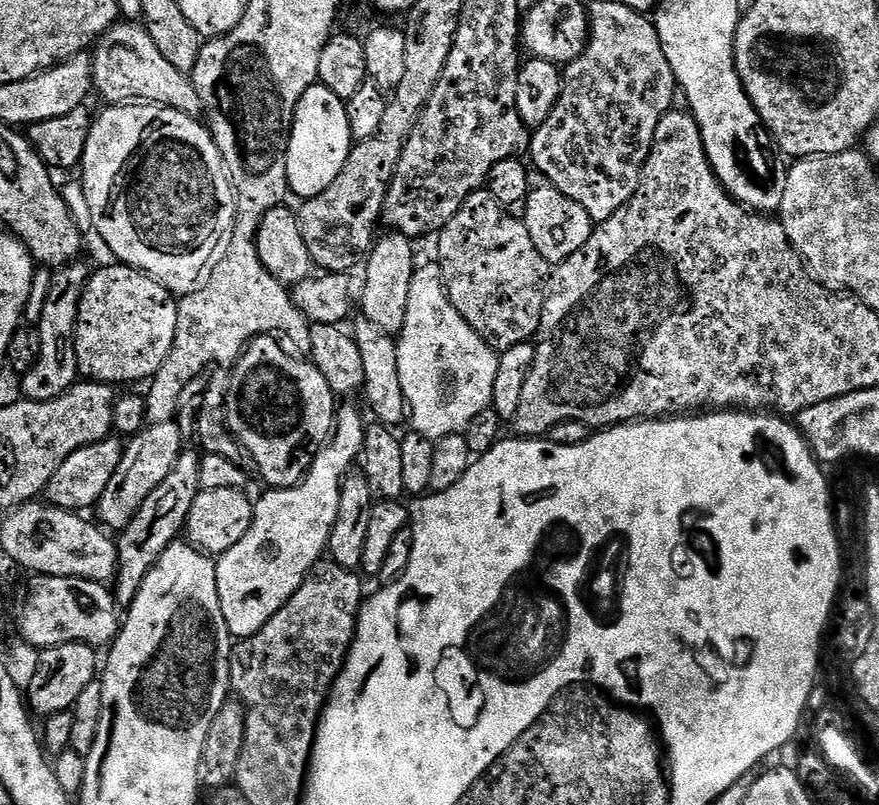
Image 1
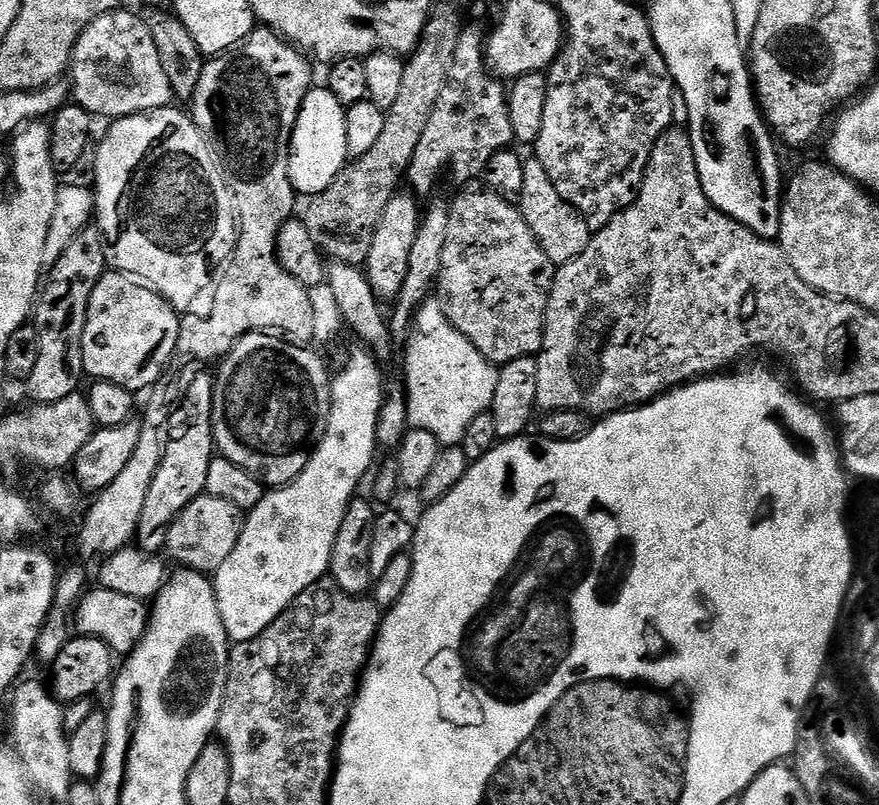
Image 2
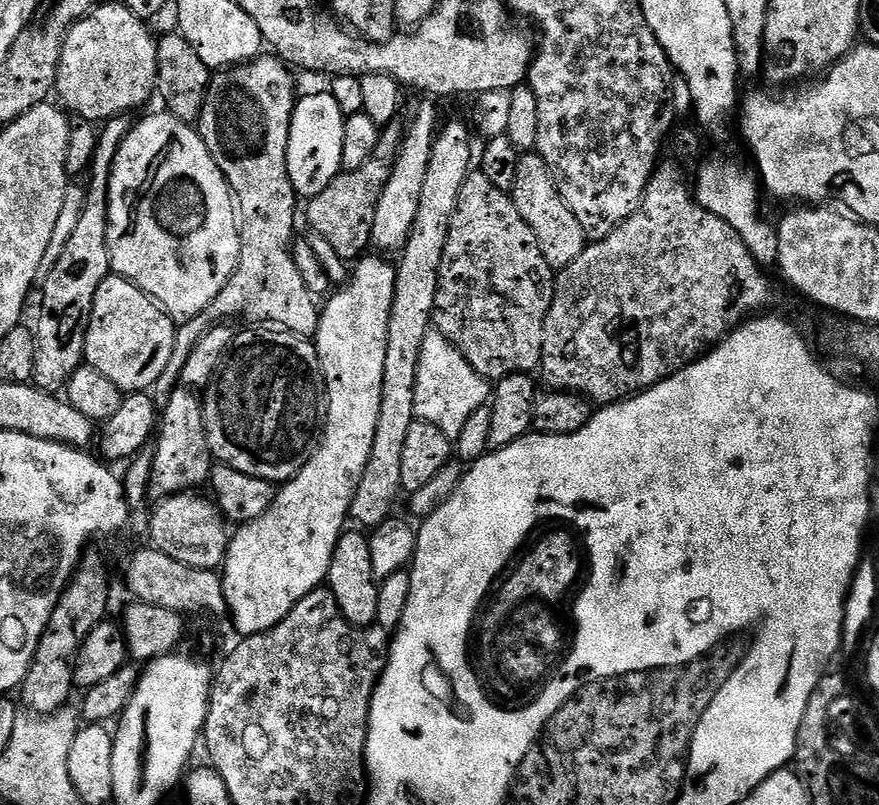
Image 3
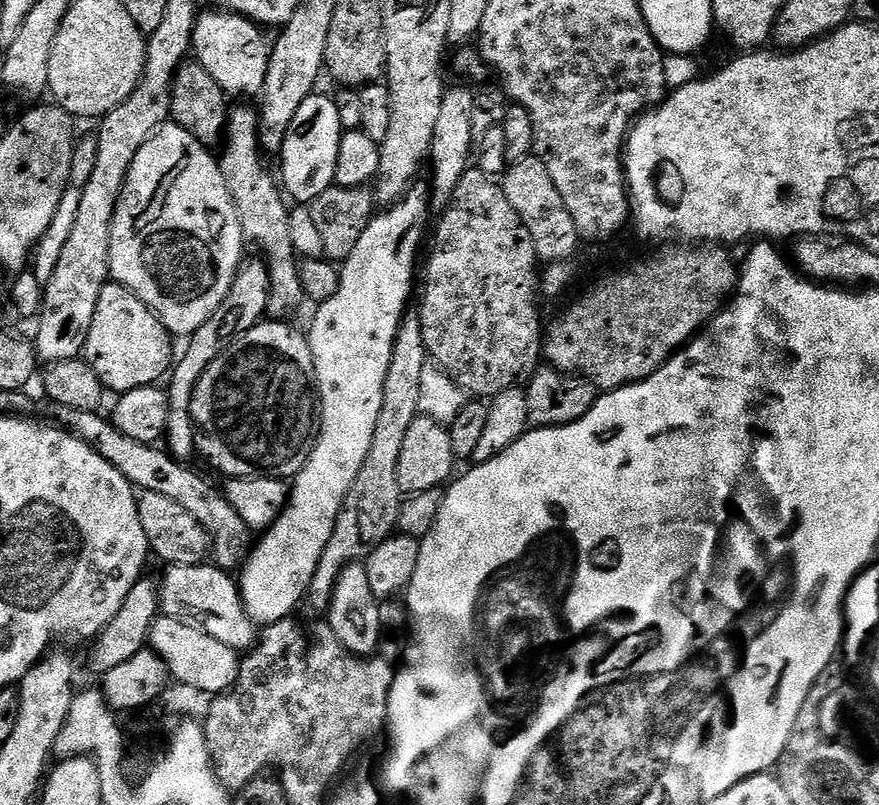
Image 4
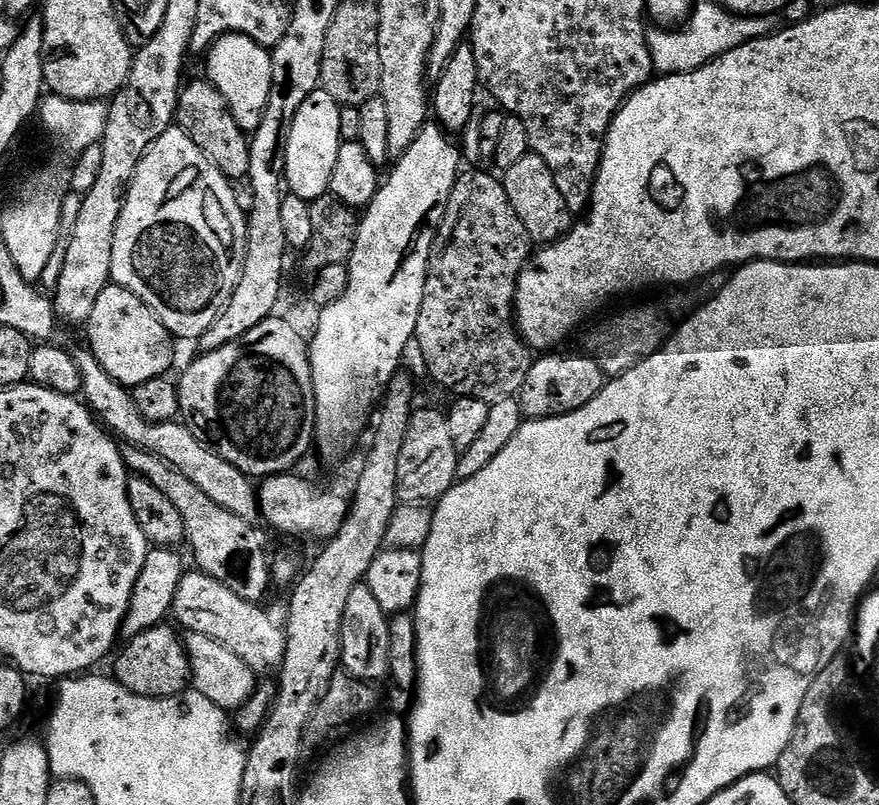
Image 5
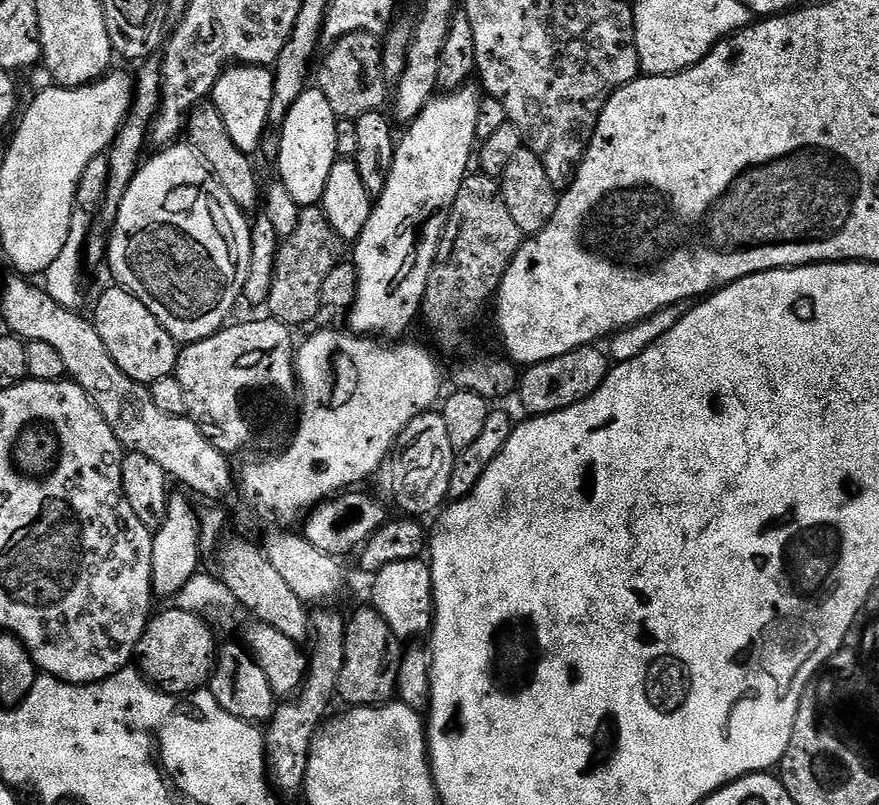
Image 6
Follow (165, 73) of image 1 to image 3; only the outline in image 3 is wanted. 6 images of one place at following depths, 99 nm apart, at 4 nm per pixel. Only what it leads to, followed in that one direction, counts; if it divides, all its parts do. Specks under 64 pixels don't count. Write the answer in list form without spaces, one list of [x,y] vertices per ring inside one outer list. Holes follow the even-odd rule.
[[[105,2],[88,16],[83,16],[66,34],[62,54],[58,62],[56,79],[57,97],[61,96],[63,107],[69,113],[77,112],[84,122],[103,122],[113,116],[132,114],[156,92],[156,41],[155,35],[148,33],[149,25],[128,8],[127,3]]]

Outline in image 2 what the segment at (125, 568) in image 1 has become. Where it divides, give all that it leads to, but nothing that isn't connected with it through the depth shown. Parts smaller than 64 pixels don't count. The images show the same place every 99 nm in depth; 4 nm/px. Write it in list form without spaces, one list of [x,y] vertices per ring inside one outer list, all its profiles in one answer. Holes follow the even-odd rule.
[[[204,374],[197,375],[196,381],[186,396],[186,403],[173,411],[167,425],[164,438],[162,462],[158,465],[158,474],[154,474],[154,483],[150,485],[150,494],[146,494],[146,503],[142,518],[138,518],[135,547],[149,554],[165,551],[166,534],[178,514],[194,502],[194,498],[205,495],[204,487],[210,471],[210,462],[217,455],[216,439],[212,436],[212,418],[210,408],[210,380]]]

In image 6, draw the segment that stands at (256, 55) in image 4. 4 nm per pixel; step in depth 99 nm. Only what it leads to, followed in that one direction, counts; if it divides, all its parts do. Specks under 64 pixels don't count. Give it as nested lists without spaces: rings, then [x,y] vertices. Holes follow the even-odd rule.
[[[237,64],[227,68],[214,86],[210,103],[222,114],[226,131],[238,150],[249,154],[259,153],[260,143],[268,128],[270,102],[274,102],[274,72],[271,67],[258,64]]]

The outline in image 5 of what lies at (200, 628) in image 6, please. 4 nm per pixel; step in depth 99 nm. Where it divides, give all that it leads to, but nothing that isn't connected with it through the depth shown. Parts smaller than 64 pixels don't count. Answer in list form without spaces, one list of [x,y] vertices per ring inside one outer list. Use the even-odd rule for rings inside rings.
[[[163,622],[152,629],[146,630],[136,639],[129,639],[115,653],[116,672],[114,678],[130,694],[138,694],[151,700],[170,700],[179,697],[191,681],[191,668],[188,653],[184,649],[181,637],[171,623]]]

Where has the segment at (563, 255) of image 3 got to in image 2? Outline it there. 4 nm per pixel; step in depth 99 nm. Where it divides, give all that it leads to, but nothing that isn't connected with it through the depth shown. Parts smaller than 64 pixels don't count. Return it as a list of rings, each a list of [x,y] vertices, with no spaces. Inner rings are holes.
[[[525,159],[522,175],[522,194],[518,207],[524,215],[526,226],[530,226],[534,238],[542,246],[546,258],[550,258],[553,266],[577,260],[582,250],[586,250],[586,246],[592,241],[593,229],[588,228],[578,210],[574,210],[574,206],[570,206],[570,202],[566,202],[562,194],[558,194],[558,190],[554,190],[554,182],[550,182],[550,174],[546,174],[546,166],[542,166],[540,160]]]

